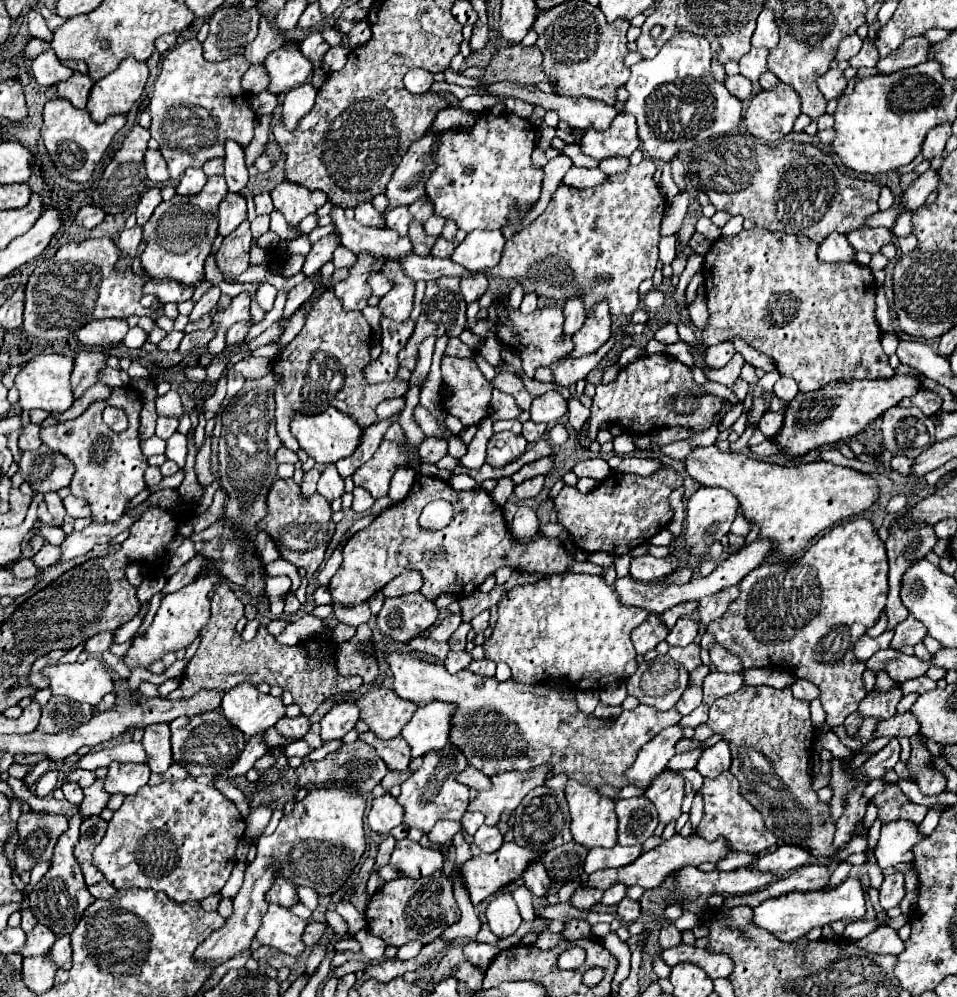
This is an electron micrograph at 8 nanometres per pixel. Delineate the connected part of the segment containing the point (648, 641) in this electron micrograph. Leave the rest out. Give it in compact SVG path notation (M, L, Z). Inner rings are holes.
M651 614L647 622L643 622L639 628L635 628L631 632L631 640L633 640L637 656L643 656L647 650L655 648L661 640L665 640L667 634L669 634L669 630L661 624L659 616Z

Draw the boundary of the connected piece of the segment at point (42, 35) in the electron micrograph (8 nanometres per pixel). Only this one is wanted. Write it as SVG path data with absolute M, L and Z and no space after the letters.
M29 10L27 16L29 16L29 34L33 38L39 38L39 40L47 40L49 42L51 36L53 36L53 32L47 28L43 16L37 10Z

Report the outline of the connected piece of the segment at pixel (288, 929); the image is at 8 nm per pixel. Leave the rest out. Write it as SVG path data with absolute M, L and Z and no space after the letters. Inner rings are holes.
M269 904L263 916L263 928L257 932L257 940L259 944L277 948L291 956L299 956L305 950L301 942L301 934L305 926L307 922L291 914L287 908Z

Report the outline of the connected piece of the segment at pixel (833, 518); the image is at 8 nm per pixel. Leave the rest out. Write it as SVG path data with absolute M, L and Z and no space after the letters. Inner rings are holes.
M707 446L695 448L687 456L685 468L699 484L729 490L739 500L741 514L751 520L761 538L771 540L779 558L797 554L821 530L857 516L877 500L877 484L871 476L831 462L779 466L753 460L741 452L719 452L717 446Z

